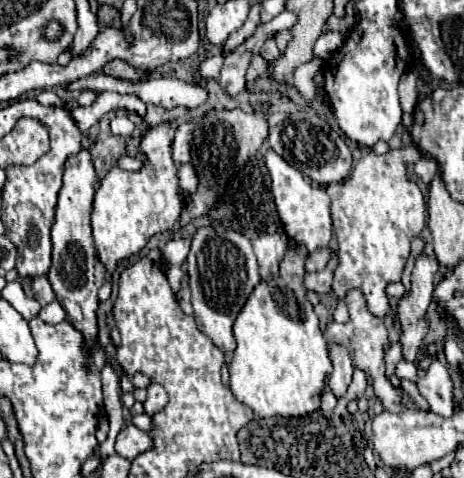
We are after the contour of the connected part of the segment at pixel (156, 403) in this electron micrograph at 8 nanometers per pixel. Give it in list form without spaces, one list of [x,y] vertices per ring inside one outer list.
[[[150,384],[146,390],[148,390],[148,396],[144,400],[144,412],[148,416],[154,416],[168,404],[168,394],[160,384]]]

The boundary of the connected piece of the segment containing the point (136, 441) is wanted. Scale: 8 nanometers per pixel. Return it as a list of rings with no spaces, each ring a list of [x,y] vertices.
[[[132,424],[120,430],[120,434],[116,436],[116,452],[128,460],[134,460],[138,454],[150,448],[152,448],[152,438],[144,430]]]

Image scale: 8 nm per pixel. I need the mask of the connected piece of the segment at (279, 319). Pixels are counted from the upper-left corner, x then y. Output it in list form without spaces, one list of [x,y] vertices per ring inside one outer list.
[[[290,248],[270,280],[260,280],[234,320],[236,350],[230,362],[230,390],[260,418],[300,416],[320,410],[320,394],[332,372],[328,346],[304,286],[304,260]]]

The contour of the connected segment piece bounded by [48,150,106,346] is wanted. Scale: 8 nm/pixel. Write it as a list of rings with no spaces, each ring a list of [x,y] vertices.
[[[80,150],[78,154],[70,156],[64,164],[64,184],[58,194],[56,206],[56,222],[52,226],[52,266],[48,272],[48,280],[52,284],[54,294],[62,306],[76,304],[80,308],[82,320],[70,320],[76,330],[88,338],[96,346],[96,308],[98,308],[98,288],[106,282],[106,268],[98,260],[92,228],[90,228],[90,214],[92,214],[92,200],[94,200],[94,184],[98,182],[92,158],[88,150]]]

